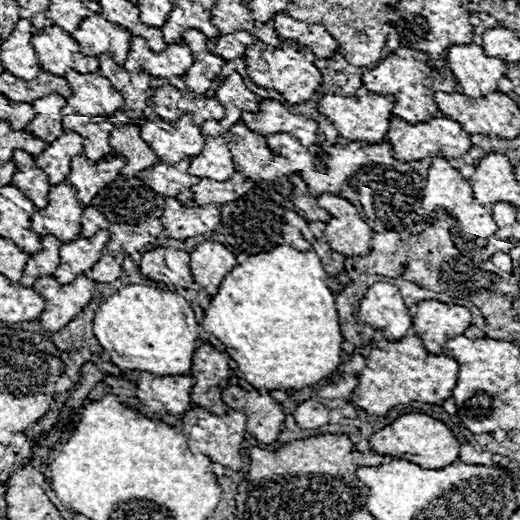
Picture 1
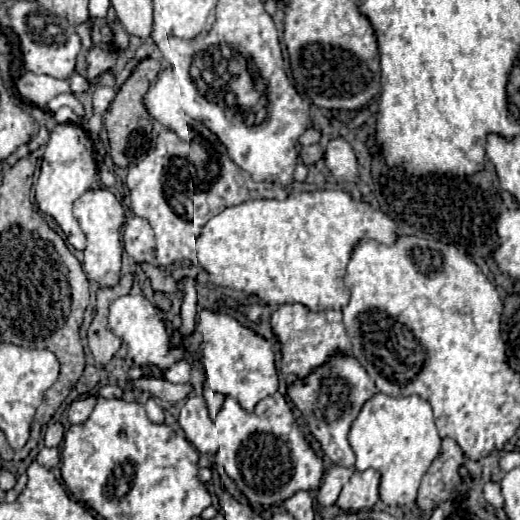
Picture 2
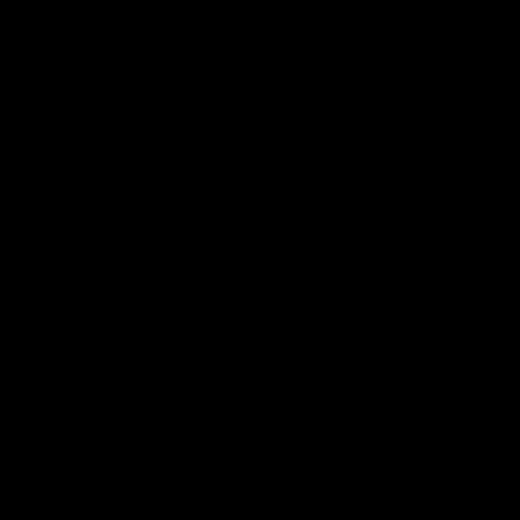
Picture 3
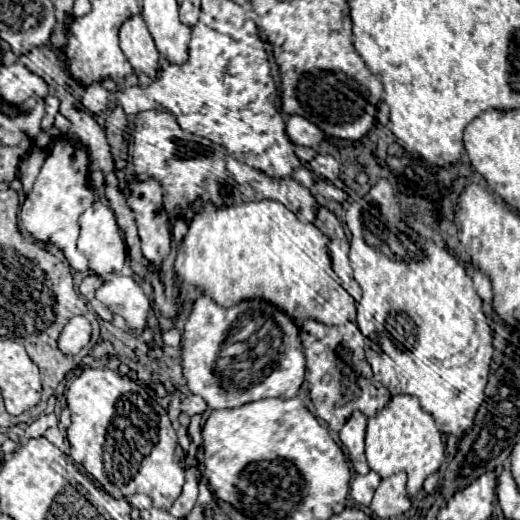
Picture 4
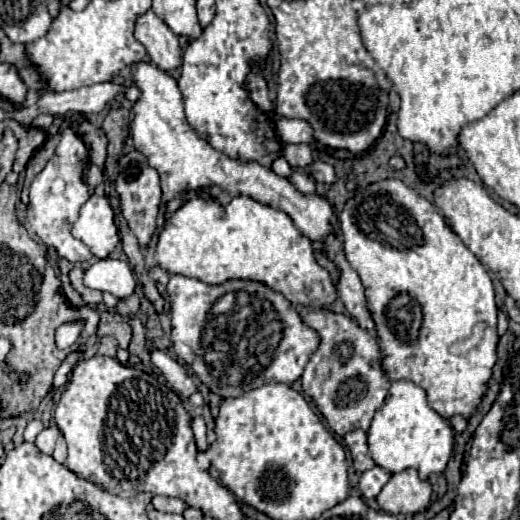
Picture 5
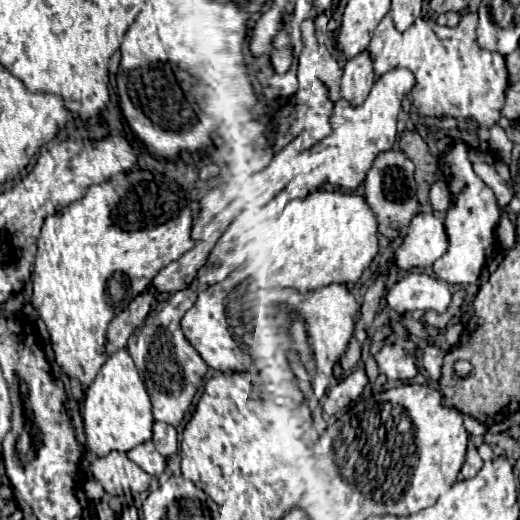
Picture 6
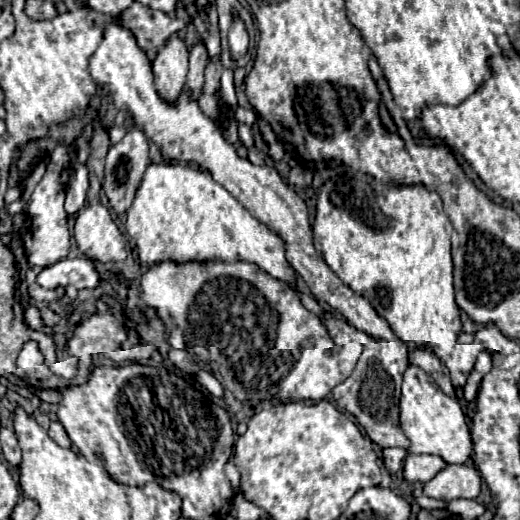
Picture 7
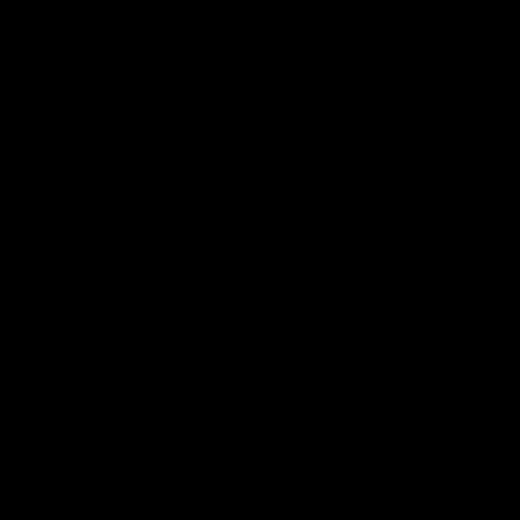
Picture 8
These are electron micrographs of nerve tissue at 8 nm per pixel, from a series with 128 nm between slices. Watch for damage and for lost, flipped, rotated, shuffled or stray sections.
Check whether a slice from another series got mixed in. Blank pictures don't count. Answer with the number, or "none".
1

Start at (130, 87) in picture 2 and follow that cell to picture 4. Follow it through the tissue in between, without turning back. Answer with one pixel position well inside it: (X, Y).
(116, 124)

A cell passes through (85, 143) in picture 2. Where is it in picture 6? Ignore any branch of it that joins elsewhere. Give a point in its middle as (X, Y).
(470, 225)

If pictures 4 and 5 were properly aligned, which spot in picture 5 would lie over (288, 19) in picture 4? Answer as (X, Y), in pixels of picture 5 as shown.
(299, 16)

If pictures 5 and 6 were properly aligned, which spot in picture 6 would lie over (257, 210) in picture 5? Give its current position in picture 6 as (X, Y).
(274, 206)

